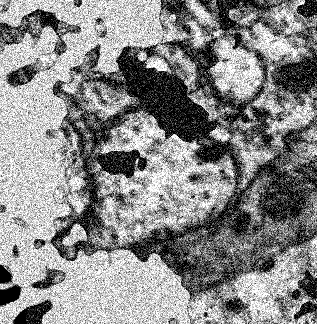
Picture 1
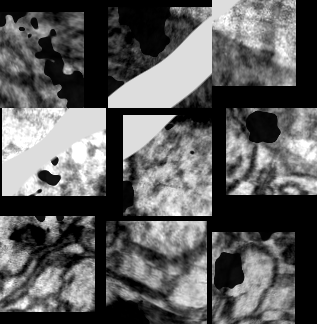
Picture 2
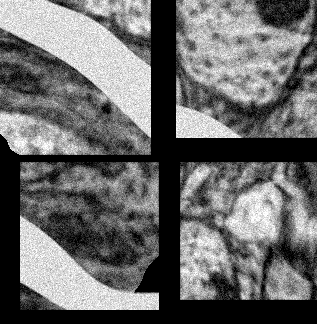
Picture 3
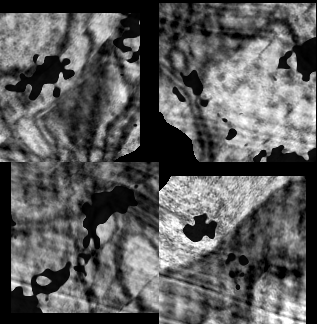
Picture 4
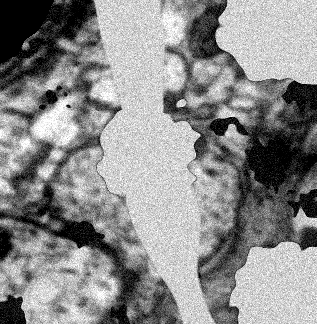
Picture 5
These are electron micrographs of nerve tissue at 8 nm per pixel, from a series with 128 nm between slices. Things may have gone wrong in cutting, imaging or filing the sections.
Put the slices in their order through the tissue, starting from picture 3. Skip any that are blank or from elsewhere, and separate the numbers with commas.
3, 5, 1, 2, 4

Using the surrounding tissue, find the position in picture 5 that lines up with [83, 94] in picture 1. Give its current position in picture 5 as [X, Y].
[12, 192]

